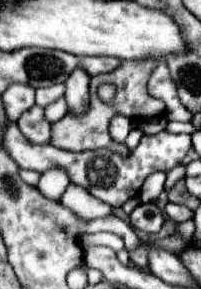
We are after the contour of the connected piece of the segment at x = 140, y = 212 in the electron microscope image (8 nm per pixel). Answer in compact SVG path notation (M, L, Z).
M141 203L133 209L129 221L135 229L143 233L157 233L163 225L163 215L155 203Z

